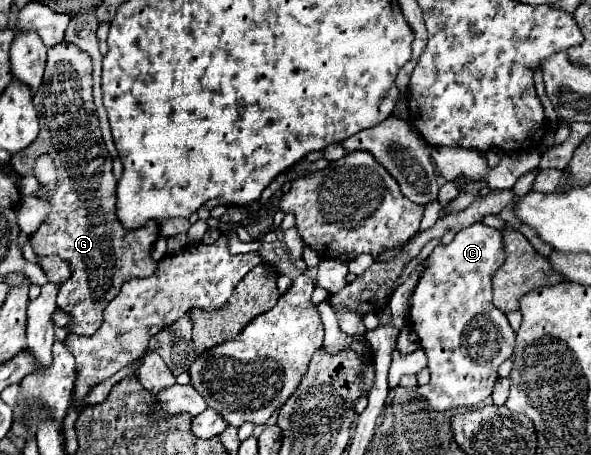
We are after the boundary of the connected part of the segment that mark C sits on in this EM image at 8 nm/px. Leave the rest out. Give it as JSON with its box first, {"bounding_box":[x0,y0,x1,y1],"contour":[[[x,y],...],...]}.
{"bounding_box":[408,223,516,411],"contour":[[[474,223],[462,231],[458,231],[448,245],[436,247],[428,259],[424,269],[418,275],[418,283],[408,297],[408,321],[412,331],[418,335],[422,349],[428,357],[428,369],[432,379],[428,385],[418,387],[418,395],[426,397],[432,409],[446,411],[462,405],[478,405],[488,399],[492,387],[498,379],[498,365],[506,361],[514,351],[516,333],[510,327],[506,315],[494,307],[492,303],[492,275],[504,261],[502,235],[498,229],[492,229],[484,223]]]}

